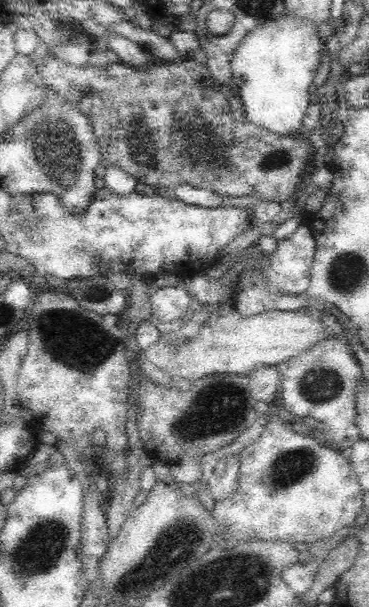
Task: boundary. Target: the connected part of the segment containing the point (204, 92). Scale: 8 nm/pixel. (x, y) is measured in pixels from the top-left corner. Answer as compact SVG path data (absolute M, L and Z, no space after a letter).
M47 52L43 57L35 57L35 54L32 53L30 57L33 64L37 67L37 72L39 72L41 78L44 80L45 86L55 92L65 102L69 102L69 104L77 107L77 109L81 110L81 113L89 118L89 121L91 121L91 130L93 130L97 144L100 146L102 162L105 165L119 166L119 169L122 169L125 173L136 177L138 183L147 183L147 185L155 189L161 187L172 189L173 187L177 187L177 185L187 184L199 189L206 189L218 193L221 198L227 196L238 198L242 195L253 195L259 201L276 202L279 205L284 201L295 199L299 194L299 183L307 177L305 169L307 169L307 165L311 161L311 152L315 151L307 139L306 134L298 132L296 134L292 133L278 136L275 133L269 132L267 129L262 129L259 125L250 123L249 118L246 117L240 97L234 95L229 86L222 85L213 79L213 76L207 70L207 66L197 63L192 57L184 56L179 63L169 62L160 66L152 66L147 70L133 68L121 62L109 63L104 68L93 67L89 63L85 67L75 67L72 64L65 63L65 61L61 61L61 59L57 59L55 54L51 54L51 52Z

